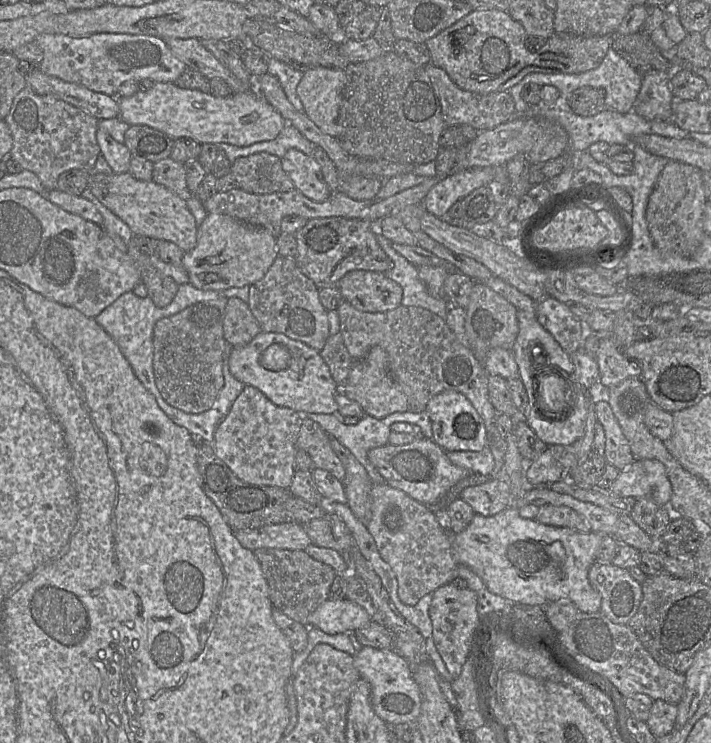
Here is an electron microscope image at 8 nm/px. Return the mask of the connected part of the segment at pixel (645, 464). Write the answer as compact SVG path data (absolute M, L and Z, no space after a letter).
M655 459L634 460L608 488L619 497L645 498L669 506L672 487L665 466Z

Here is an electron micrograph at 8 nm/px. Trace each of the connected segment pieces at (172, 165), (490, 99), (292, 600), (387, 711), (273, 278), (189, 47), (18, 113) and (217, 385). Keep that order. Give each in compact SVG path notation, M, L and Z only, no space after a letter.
M170 157L153 163L152 180L185 201L194 196L187 187L184 165Z
M431 62L424 69L438 93L442 117L447 126L466 124L477 131L483 131L493 129L515 116L515 103L508 91L489 94L469 92L459 88L443 69Z
M260 548L253 551L269 587L272 605L293 620L309 627L308 616L329 598L336 571L310 557L304 550Z
M363 646L354 655L354 666L370 685L370 701L377 716L389 725L417 720L421 709L420 689L412 677L409 663L394 648Z
M278 255L265 276L250 285L248 306L261 331L285 334L320 352L330 334L327 310L320 302L318 290L298 268L295 258Z
M162 38L167 43L172 53L185 65L208 80L212 78L223 79L231 88L233 93L239 93L250 89L237 77L235 77L216 57L205 49L200 39L197 38Z
M26 86L15 96L4 120L13 137L7 158L35 173L45 190L55 189L58 177L67 170L93 171L101 153L96 139L98 119L82 109L52 95L38 95Z
M223 295L188 306L172 316L159 319L153 330L153 371L162 398L172 407L199 414L212 407L224 385L223 332L225 306Z

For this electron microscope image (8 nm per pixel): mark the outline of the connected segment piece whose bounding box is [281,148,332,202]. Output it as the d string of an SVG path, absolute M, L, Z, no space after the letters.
M291 148L281 158L283 170L292 180L295 189L314 202L323 202L331 190L323 179L319 163L311 156Z

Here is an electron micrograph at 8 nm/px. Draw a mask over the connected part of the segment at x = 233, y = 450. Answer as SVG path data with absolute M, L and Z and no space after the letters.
M245 385L215 431L214 453L244 482L288 489L295 474L296 440L301 421L300 413L275 405L259 389Z

